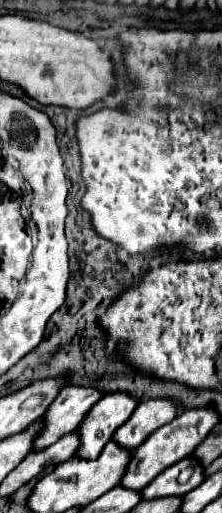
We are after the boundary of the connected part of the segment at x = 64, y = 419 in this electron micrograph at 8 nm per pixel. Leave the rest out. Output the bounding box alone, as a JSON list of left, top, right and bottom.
[34,385,104,449]

